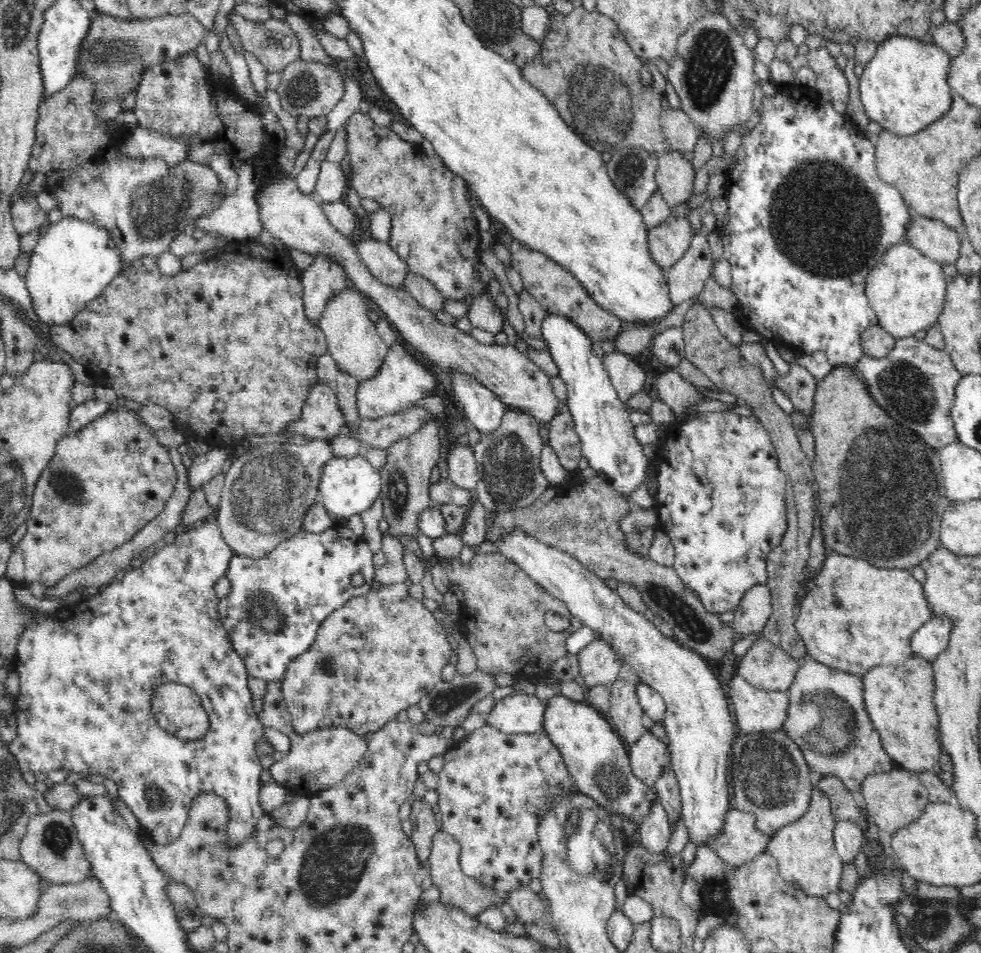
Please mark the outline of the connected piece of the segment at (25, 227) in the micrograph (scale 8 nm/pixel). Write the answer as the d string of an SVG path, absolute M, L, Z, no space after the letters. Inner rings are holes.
M20 198L16 202L10 202L9 213L12 226L20 237L34 232L36 228L43 229L46 225L47 212L31 198Z

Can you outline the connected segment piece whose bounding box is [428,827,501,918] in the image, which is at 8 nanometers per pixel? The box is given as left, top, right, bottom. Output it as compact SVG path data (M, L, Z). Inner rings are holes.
M438 828L430 839L430 854L428 857L428 869L430 870L430 879L432 886L438 891L438 901L444 905L451 905L462 910L464 914L476 918L479 912L483 911L487 906L497 903L501 900L492 889L482 889L466 875L461 874L460 864L458 863L459 844L452 836L452 833Z

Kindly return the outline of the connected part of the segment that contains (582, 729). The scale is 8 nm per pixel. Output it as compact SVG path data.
M556 695L548 700L543 733L550 735L554 744L562 751L564 762L575 778L579 792L594 800L604 812L634 826L640 826L652 814L660 795L655 787L634 774L628 744L604 714L585 702Z

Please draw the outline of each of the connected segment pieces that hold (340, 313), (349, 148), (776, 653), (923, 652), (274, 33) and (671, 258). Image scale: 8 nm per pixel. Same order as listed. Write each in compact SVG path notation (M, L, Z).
M352 286L340 287L325 301L319 312L318 323L327 342L327 351L354 378L367 377L376 372L388 350L378 334L376 323L370 320L367 296Z
M368 114L350 115L342 130L346 138L346 157L353 170L349 176L349 185L354 187L361 198L378 200L382 208L390 211L394 232L389 243L408 263L411 272L428 278L450 299L464 300L468 292L472 296L484 293L485 285L474 280L480 240L466 197L467 184L463 178L450 170L438 155L428 156L420 144L408 142L392 128L376 124Z
M762 636L746 651L738 672L757 687L786 691L799 668L799 658Z
M933 611L931 617L912 635L914 654L933 662L943 650L948 648L954 622L954 615Z
M234 7L230 8L226 18L228 18L230 26L234 28L234 32L238 34L238 38L242 41L245 52L252 55L257 62L261 62L268 72L281 72L285 66L300 59L299 40L286 21L271 18L267 21L254 22L244 18L240 12L236 12Z
M671 214L649 229L652 257L668 270L690 248L694 233L687 215Z

